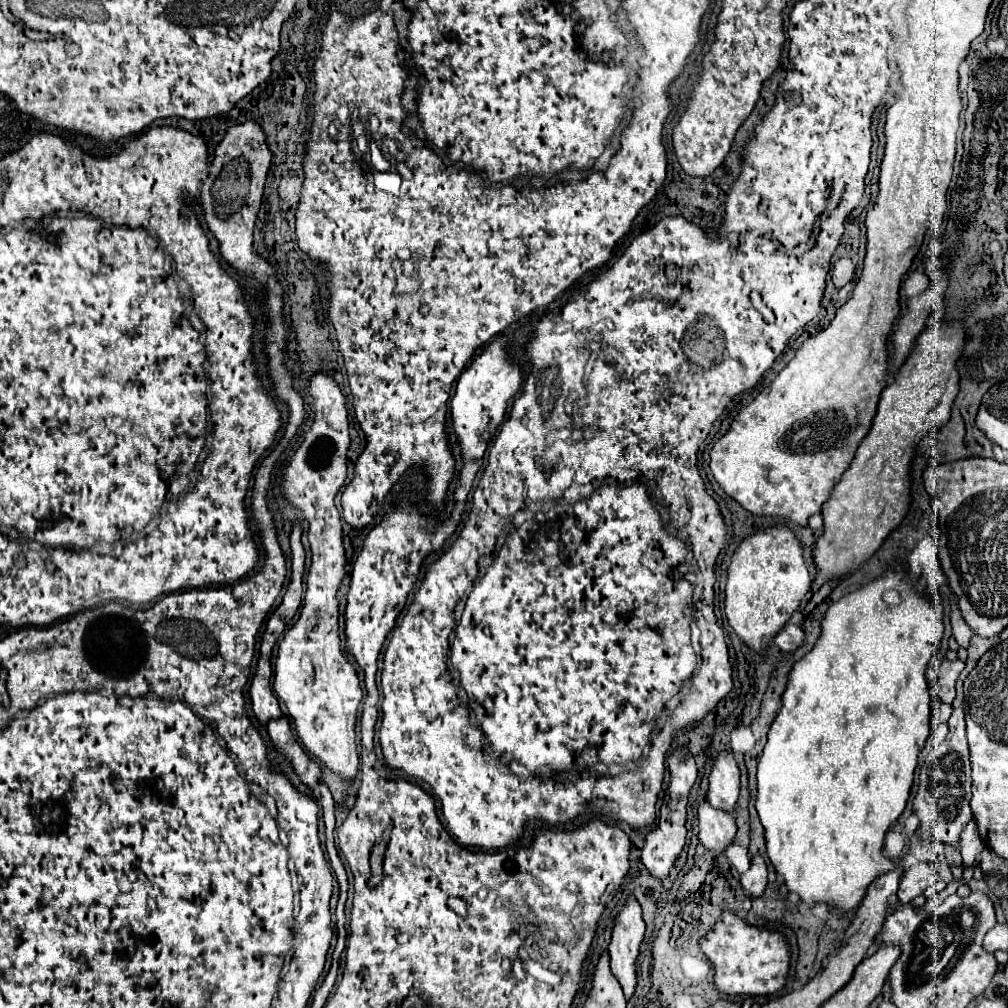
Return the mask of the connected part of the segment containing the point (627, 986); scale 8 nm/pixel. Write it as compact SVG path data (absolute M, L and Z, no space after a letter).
M628 896L626 904L614 918L612 942L608 948L612 974L622 984L626 998L632 996L634 986L636 986L634 962L636 962L642 938L644 938L644 920L642 920L640 904L634 896Z

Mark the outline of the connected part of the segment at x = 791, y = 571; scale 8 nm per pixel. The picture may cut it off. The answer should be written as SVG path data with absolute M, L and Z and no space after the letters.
M786 524L758 530L738 544L728 564L726 618L752 650L764 650L766 640L774 638L798 610L810 584L796 534Z

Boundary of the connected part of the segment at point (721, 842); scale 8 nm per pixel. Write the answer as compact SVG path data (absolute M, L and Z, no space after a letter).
M708 800L698 806L698 828L700 842L710 852L722 852L736 836L734 814L724 814L724 810L716 810Z

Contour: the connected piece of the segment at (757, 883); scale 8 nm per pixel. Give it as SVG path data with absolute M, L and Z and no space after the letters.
M754 856L750 862L750 868L740 876L742 888L750 896L760 896L766 888L766 862L762 856Z

